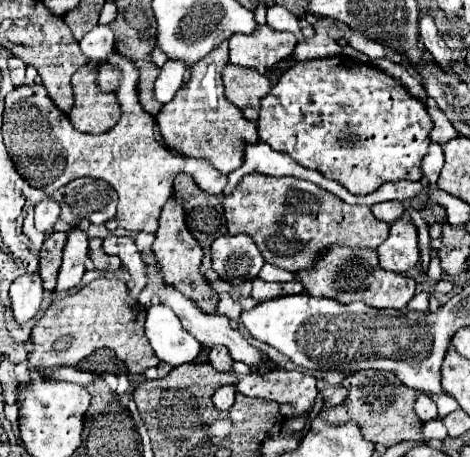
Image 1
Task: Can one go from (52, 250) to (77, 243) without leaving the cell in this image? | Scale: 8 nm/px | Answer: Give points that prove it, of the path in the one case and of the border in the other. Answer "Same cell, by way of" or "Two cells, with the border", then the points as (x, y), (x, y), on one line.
Two cells, with the border (55, 290), (57, 284), (57, 275), (62, 263), (64, 246), (66, 246), (66, 242), (68, 239), (67, 232)

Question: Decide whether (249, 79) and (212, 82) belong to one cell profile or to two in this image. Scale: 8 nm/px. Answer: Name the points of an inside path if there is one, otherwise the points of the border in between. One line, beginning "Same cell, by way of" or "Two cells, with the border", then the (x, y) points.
Two cells, with the border (229, 63), (222, 70), (226, 98), (242, 111), (244, 118), (255, 122)

